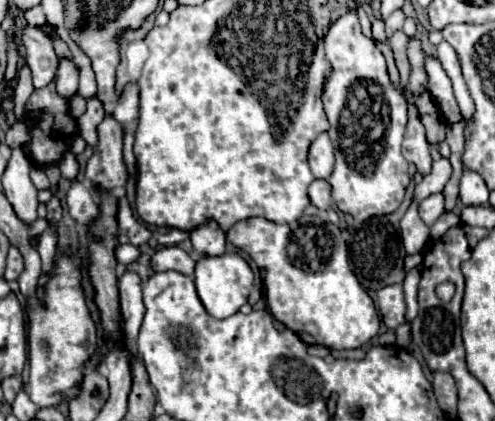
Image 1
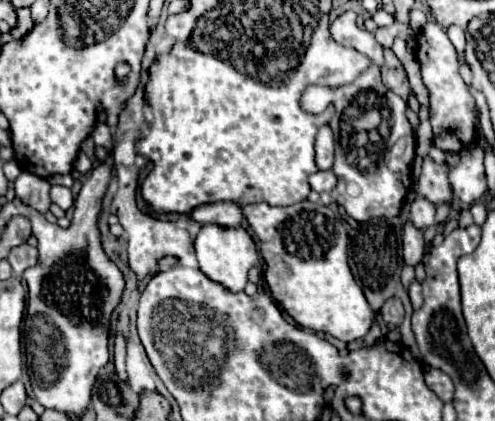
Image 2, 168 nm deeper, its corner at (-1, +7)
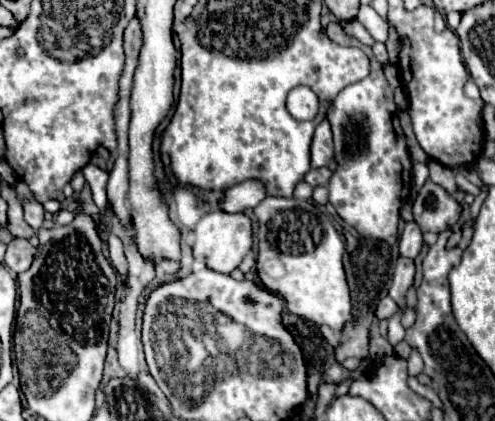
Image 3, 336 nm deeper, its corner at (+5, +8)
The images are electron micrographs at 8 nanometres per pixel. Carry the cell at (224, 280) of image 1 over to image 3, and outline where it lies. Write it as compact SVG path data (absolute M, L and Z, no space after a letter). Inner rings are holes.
M223 210L207 212L195 224L193 232L195 232L195 246L193 246L195 260L201 260L207 264L207 268L215 272L223 272L223 274L233 272L239 266L241 258L251 250L251 244L253 244L251 218L243 212L237 212L237 214L229 214Z

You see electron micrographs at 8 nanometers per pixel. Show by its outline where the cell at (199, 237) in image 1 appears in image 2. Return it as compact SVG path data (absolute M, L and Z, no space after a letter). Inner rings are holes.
M209 203L209 205L201 205L191 213L191 219L207 225L219 225L223 229L235 229L241 225L243 217L241 217L241 207L235 203Z

